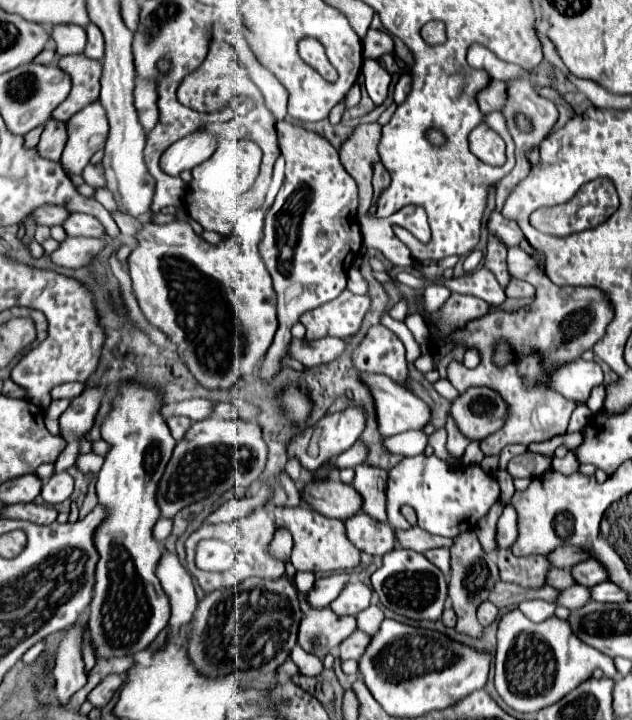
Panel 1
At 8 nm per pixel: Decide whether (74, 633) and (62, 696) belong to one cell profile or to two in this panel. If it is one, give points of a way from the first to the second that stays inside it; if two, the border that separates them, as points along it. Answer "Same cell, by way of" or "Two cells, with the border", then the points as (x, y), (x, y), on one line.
Same cell, by way of (68, 665)

